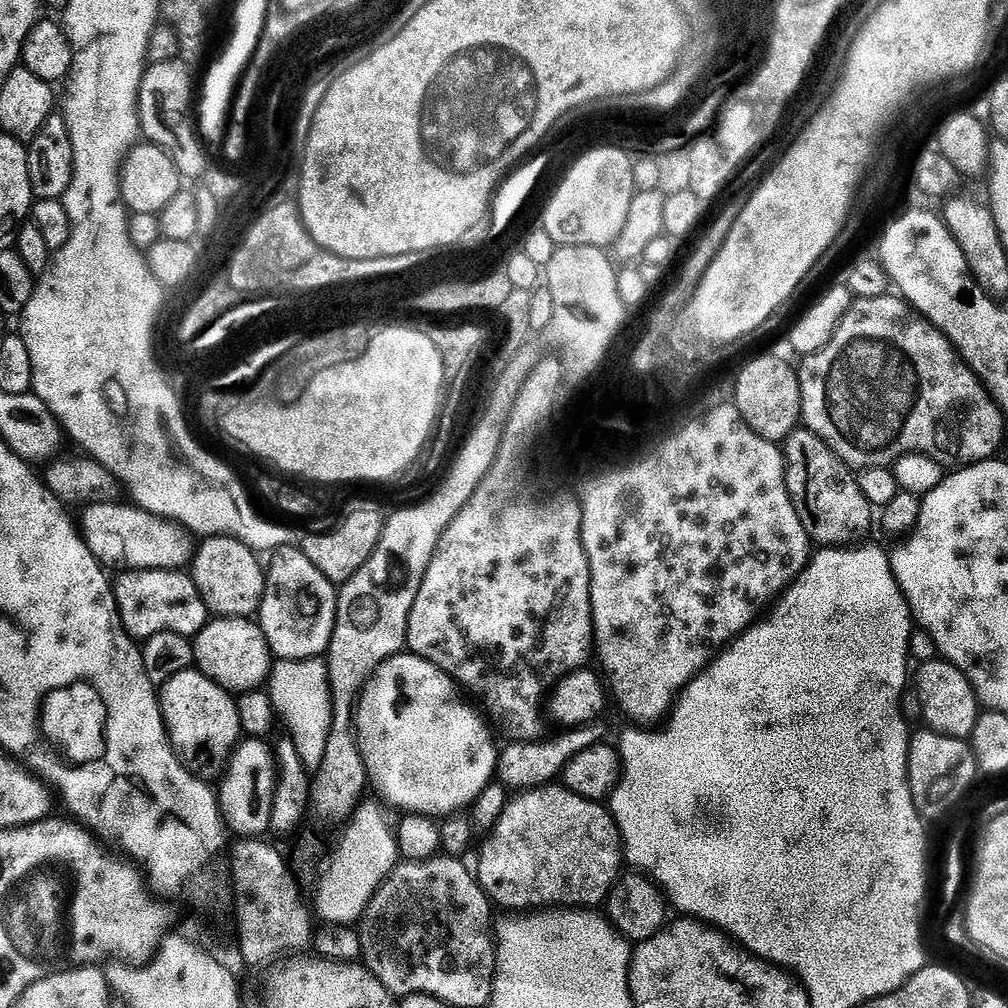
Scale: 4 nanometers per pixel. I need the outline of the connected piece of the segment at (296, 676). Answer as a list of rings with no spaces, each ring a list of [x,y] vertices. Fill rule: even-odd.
[[[323,659],[279,660],[273,663],[266,684],[279,719],[284,720],[287,735],[291,736],[304,767],[319,769],[326,754],[326,738],[332,725],[332,699],[328,685],[328,666]]]

